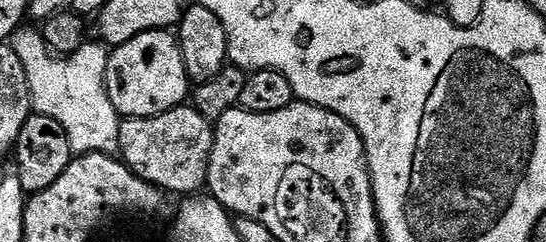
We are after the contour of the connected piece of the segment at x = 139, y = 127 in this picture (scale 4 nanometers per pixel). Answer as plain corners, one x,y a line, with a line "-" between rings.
191,104
148,118
124,118
119,124
119,154
122,161
141,180
159,187
168,195
195,196
206,187
214,139
212,119
201,116
201,112
197,112

